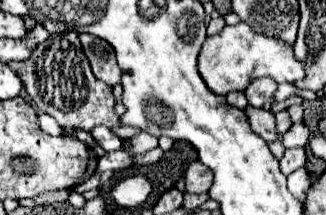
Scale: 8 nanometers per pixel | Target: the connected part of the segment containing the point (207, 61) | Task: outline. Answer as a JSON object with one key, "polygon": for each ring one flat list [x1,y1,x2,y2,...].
{"polygon":[[239,21,237,25,227,25,221,33,207,37,201,45,197,67,207,87,217,95,243,91,253,79,259,77,271,77,277,83,293,83,305,77,303,63,295,57,291,43,261,35,243,21]]}

